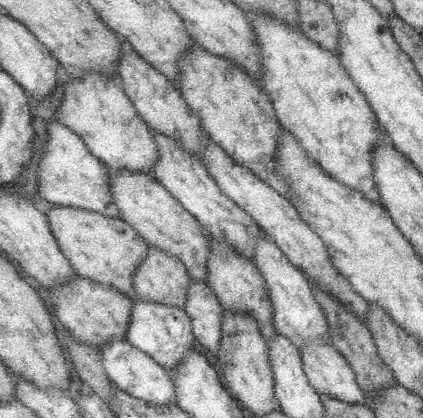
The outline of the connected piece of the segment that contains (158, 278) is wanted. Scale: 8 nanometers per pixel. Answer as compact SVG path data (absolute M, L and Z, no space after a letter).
M152 245L148 259L142 264L137 273L135 290L139 297L143 297L148 301L166 306L179 306L187 310L192 282L191 270L179 257L174 257L171 253L166 253L163 249Z

